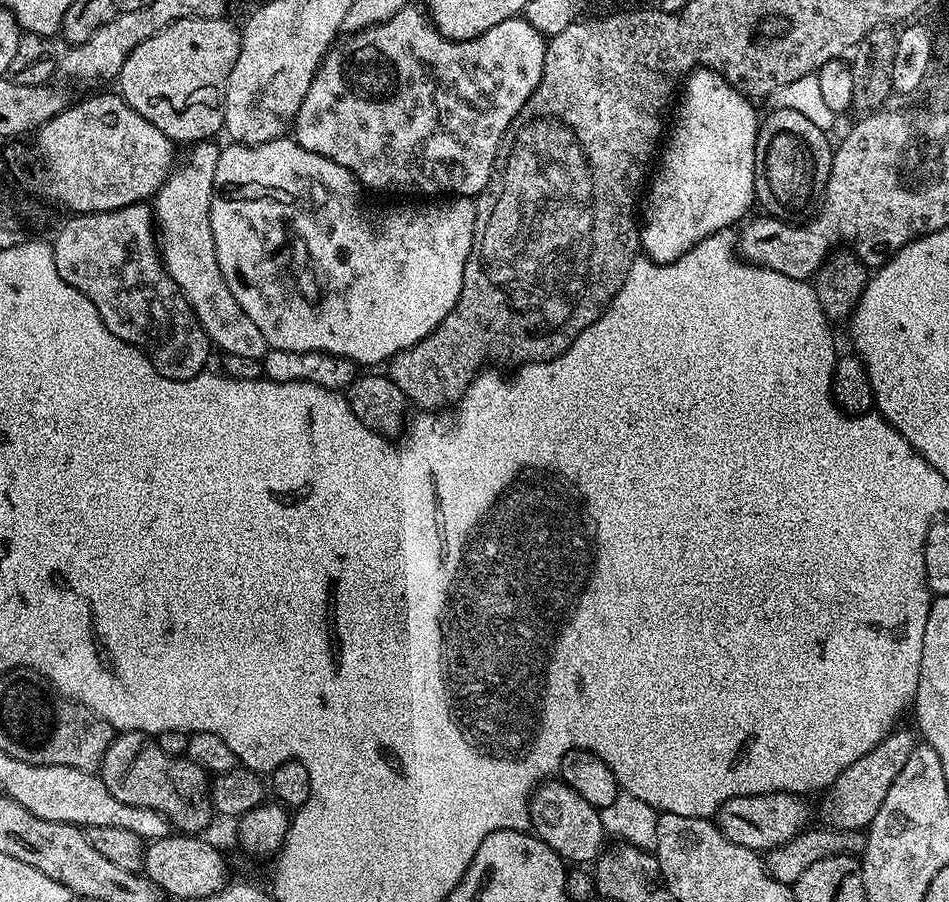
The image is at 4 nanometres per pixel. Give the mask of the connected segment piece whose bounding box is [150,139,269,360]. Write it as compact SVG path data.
M211 139L193 143L188 157L173 167L166 182L155 194L150 207L154 227L158 233L160 259L164 268L182 290L186 302L194 310L198 322L206 330L209 341L221 349L221 353L242 358L260 360L269 351L262 330L246 318L242 306L230 294L222 270L218 270L218 254L214 246L214 230L210 230L210 202L216 186L216 171L221 145Z

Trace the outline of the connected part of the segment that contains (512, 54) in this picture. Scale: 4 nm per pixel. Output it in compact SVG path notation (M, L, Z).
M415 6L404 8L385 24L374 24L362 32L351 33L344 38L348 40L341 39L328 49L327 54L324 55L324 61L320 63L320 68L316 72L314 82L310 82L310 90L306 90L306 98L302 98L302 106L294 121L294 139L306 150L322 158L330 158L330 162L338 162L338 166L346 166L346 170L355 172L357 177L364 179L365 176L368 180L376 180L379 176L386 175L399 162L400 131L404 131L404 188L406 191L425 192L428 195L425 197L428 198L436 198L441 194L445 197L475 198L490 182L492 167L510 122L518 114L518 110L526 106L530 94L534 94L542 78L548 40L525 18L513 18L502 22L483 32L477 40L448 40L440 35L440 31L432 27L429 17L421 9L420 12Z

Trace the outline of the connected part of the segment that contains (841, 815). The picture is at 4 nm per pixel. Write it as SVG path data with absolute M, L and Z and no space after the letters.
M894 730L870 754L862 754L854 766L846 766L842 774L838 774L835 782L823 793L824 805L820 812L824 815L823 823L829 828L848 828L851 832L859 832L867 829L868 823L878 814L878 806L882 806L882 801L886 798L890 786L894 786L894 778L898 778L898 773L902 771L902 766L906 766L906 761L910 754L918 747L918 740L915 735L908 732Z

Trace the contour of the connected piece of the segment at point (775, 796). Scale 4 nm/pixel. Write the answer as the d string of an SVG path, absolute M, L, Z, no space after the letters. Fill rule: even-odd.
M771 792L757 796L739 796L730 798L720 807L714 817L714 823L720 833L730 842L738 842L738 846L746 846L750 850L767 854L772 849L790 842L809 827L812 812L803 795L794 792Z

